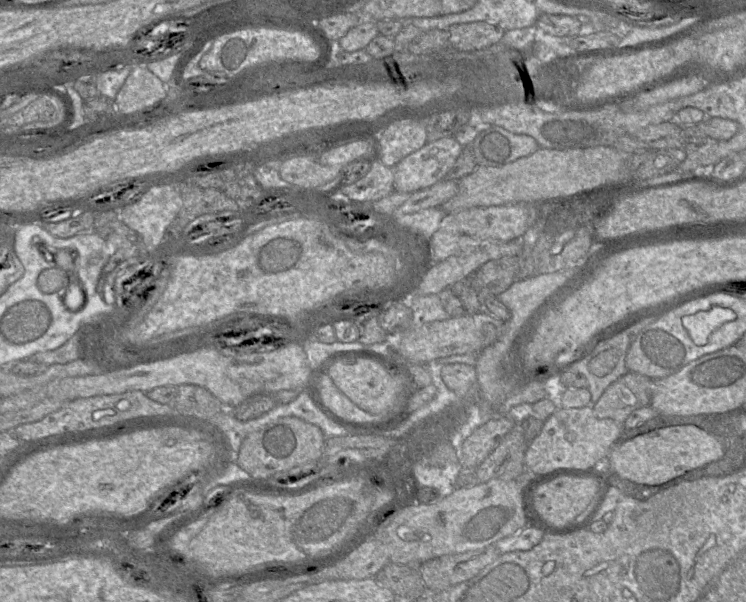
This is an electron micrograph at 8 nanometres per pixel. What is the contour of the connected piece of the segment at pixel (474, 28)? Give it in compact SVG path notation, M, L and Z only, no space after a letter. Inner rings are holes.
M483 21L454 24L448 30L450 44L462 52L485 49L499 42L505 33L502 27Z

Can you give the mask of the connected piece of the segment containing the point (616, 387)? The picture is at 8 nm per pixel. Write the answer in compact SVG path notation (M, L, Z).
M628 372L605 390L592 409L599 419L612 419L623 424L634 410L649 406L652 396L653 380Z

